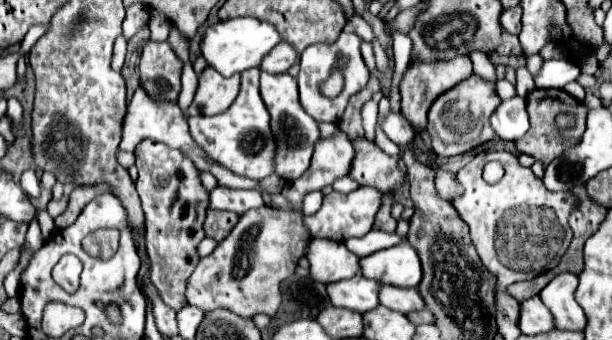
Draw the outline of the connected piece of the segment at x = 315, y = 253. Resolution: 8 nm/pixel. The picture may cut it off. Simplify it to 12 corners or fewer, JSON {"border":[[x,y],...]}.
{"border":[[313,239],[307,249],[311,277],[325,285],[361,271],[343,243]]}

